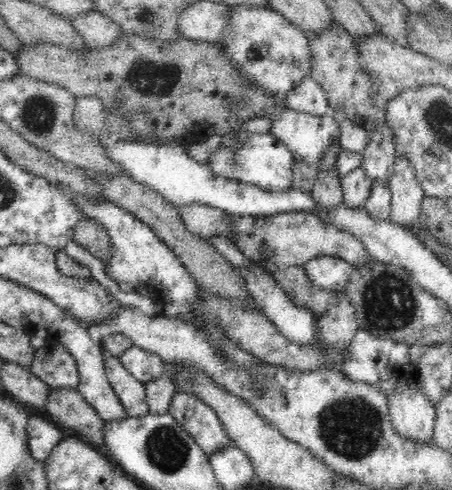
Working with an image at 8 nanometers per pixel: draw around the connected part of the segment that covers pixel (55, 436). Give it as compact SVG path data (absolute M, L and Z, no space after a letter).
M30 417L27 426L29 448L34 459L45 462L62 439L62 430L57 425L40 417Z

